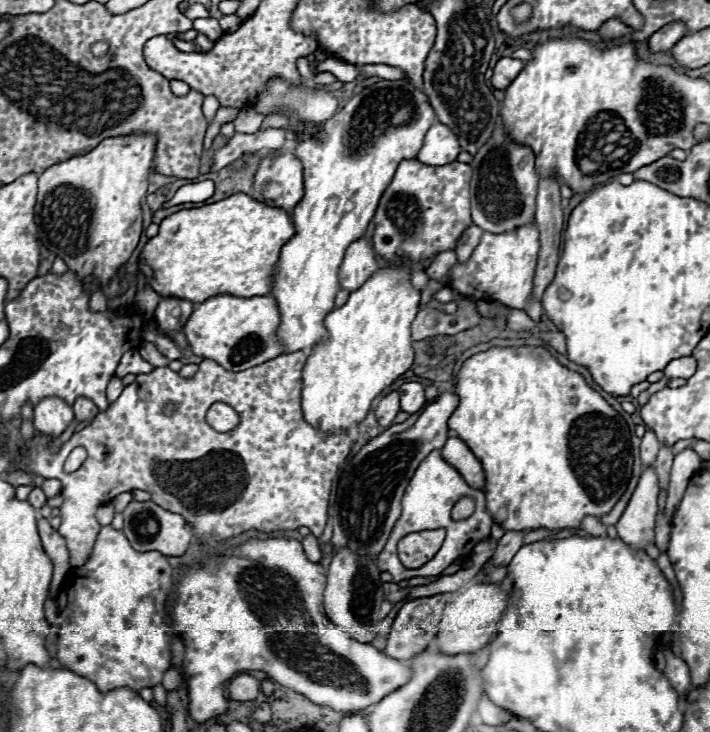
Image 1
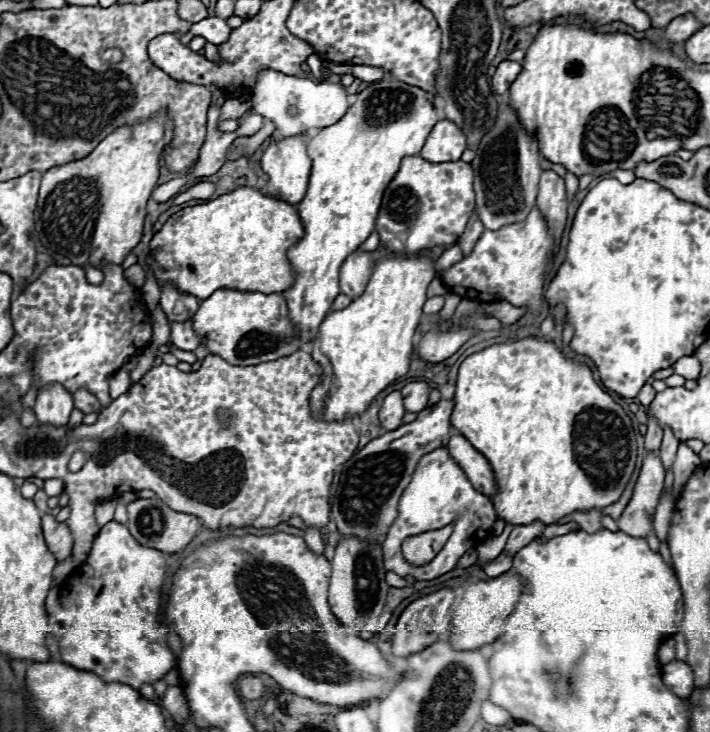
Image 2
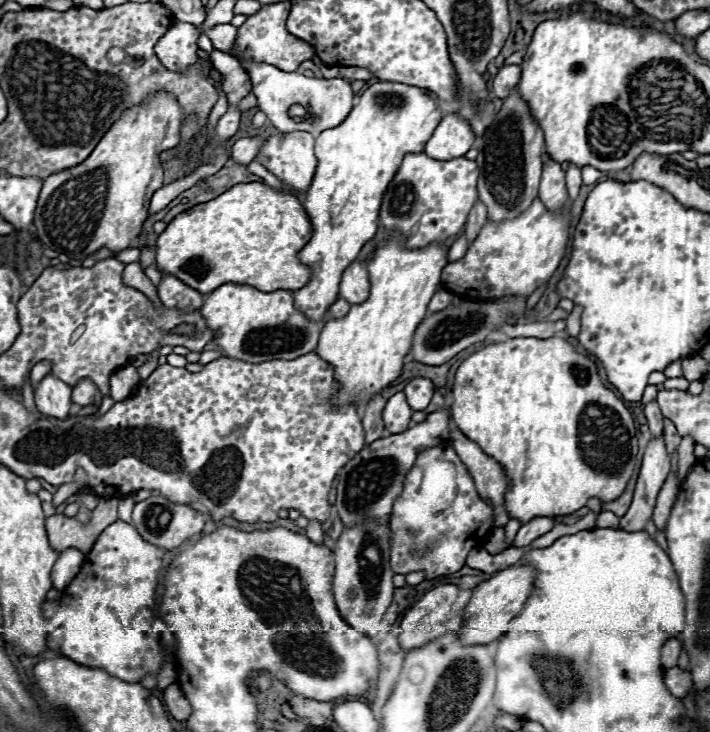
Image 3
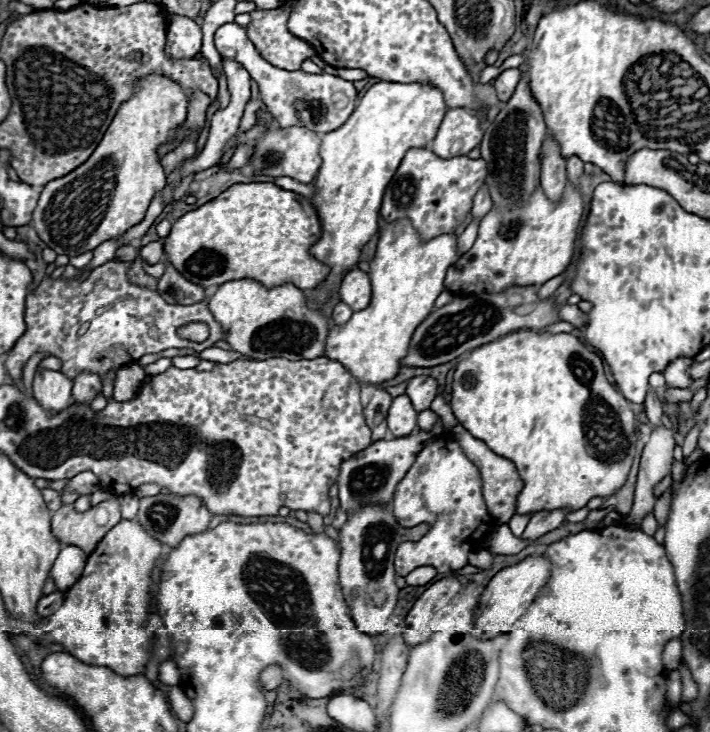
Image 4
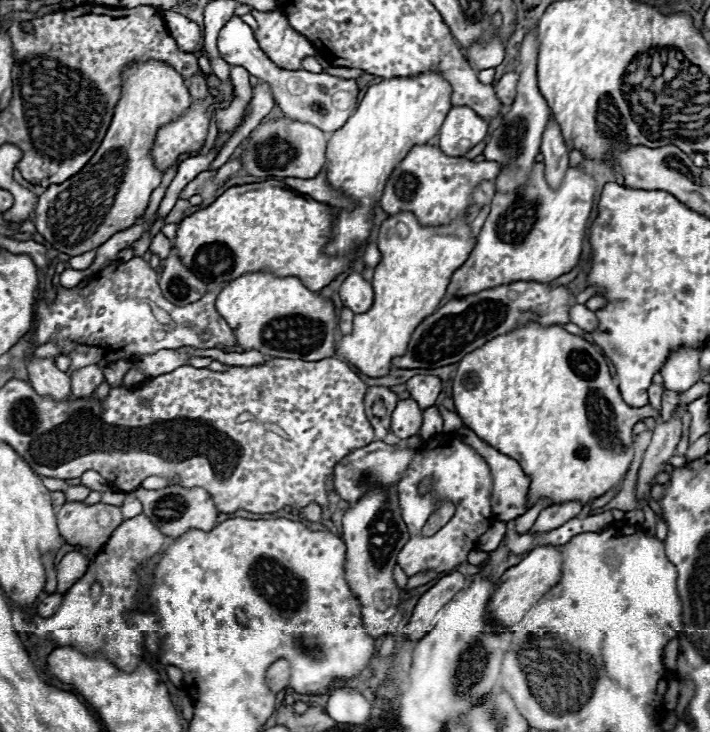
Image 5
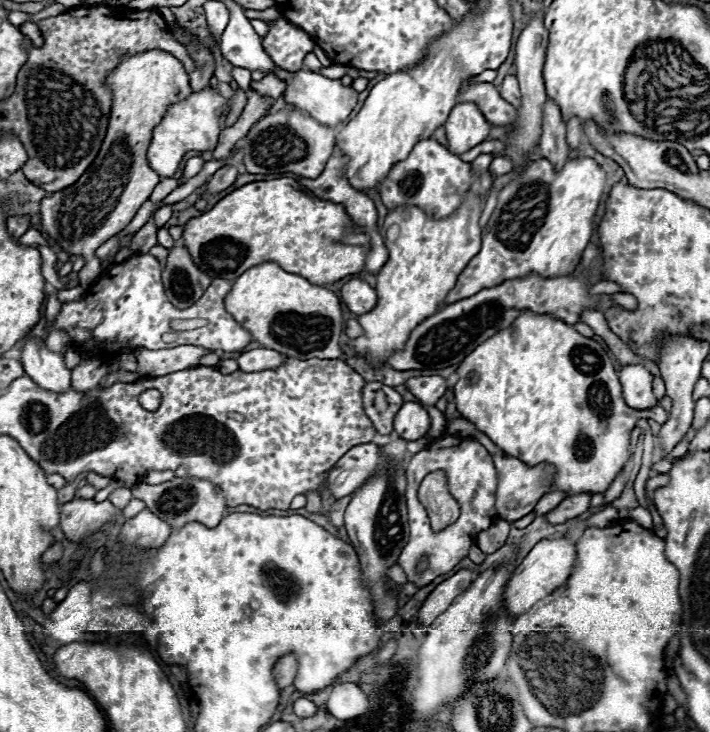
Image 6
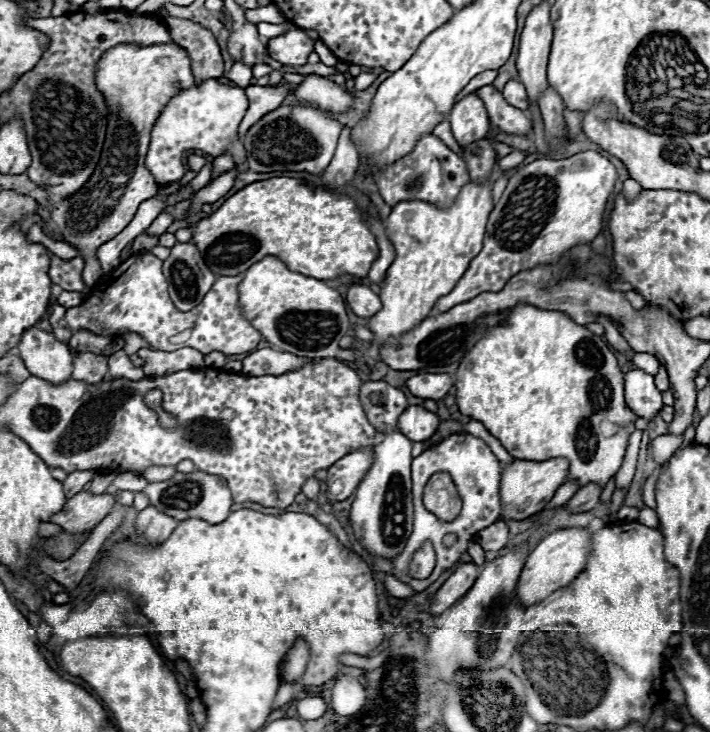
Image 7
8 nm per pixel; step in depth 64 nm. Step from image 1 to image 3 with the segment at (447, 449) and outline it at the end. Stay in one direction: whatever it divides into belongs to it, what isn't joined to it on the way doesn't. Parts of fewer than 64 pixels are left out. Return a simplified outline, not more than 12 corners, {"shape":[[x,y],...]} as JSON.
{"shape":[[452,430],[450,442],[478,494],[496,508],[494,526],[508,522],[502,466]]}

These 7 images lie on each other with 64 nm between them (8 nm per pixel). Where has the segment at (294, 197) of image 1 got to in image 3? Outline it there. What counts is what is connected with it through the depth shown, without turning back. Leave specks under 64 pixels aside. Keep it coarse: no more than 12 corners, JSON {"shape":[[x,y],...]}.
{"shape":[[310,132],[270,136],[258,162],[302,198],[314,178]]}

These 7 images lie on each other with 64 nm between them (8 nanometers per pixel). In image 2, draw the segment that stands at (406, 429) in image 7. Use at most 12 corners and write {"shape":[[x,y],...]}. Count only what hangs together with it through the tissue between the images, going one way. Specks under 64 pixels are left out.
{"shape":[[396,390],[384,398],[378,418],[384,430],[396,430],[406,410]]}

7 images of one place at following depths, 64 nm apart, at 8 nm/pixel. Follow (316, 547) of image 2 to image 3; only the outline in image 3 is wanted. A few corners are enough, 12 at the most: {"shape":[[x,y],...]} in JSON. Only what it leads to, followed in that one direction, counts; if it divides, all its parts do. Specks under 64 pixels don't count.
{"shape":[[312,520],[306,528],[308,536],[314,544],[324,542],[320,522]]}

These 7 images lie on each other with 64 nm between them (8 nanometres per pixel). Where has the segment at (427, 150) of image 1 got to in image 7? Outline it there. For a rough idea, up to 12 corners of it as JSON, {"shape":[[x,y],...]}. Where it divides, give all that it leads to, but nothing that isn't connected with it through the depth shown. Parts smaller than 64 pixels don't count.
{"shape":[[468,94],[450,112],[462,148],[490,130],[482,100]]}

